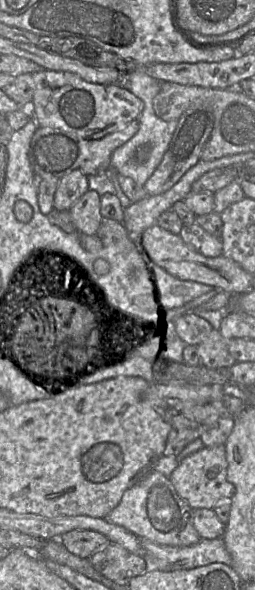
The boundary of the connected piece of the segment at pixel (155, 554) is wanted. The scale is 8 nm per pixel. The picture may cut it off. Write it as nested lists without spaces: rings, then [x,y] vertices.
[[[222,537],[201,539],[198,543],[186,547],[159,545],[146,538],[140,538],[140,542],[145,551],[143,557],[148,568],[175,571],[194,569],[216,562],[231,565],[231,555]]]

